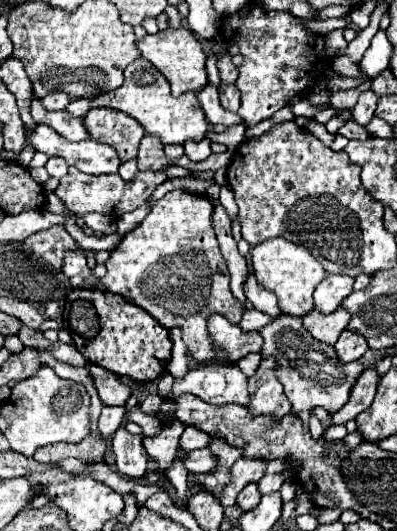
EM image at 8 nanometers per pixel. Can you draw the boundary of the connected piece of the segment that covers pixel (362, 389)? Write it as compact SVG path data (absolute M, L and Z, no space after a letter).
M366 368L362 372L362 376L358 378L356 386L352 388L352 394L350 394L348 404L342 410L338 410L336 414L330 414L332 420L334 420L334 424L346 424L348 420L352 420L360 412L364 412L372 404L372 400L374 400L378 380L380 380L378 372L374 368Z

